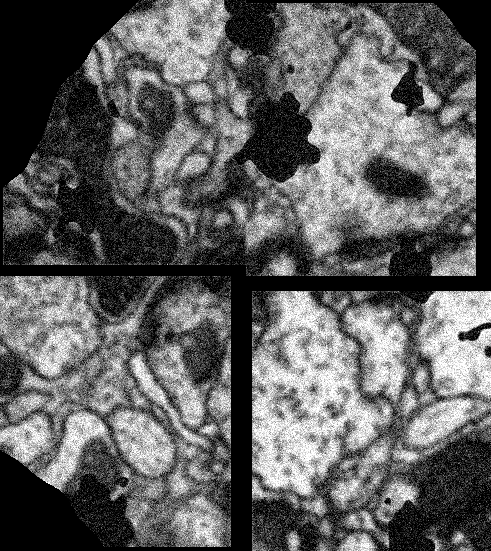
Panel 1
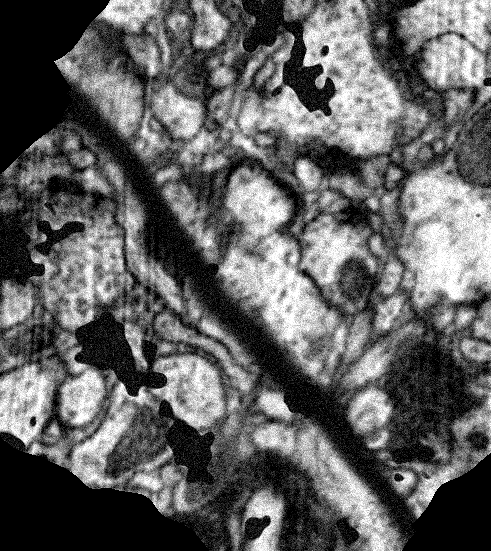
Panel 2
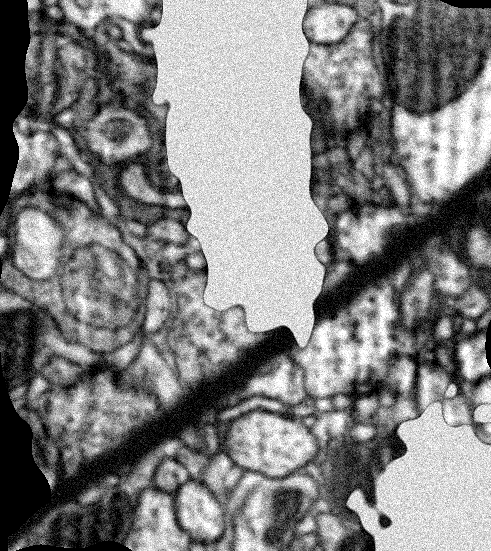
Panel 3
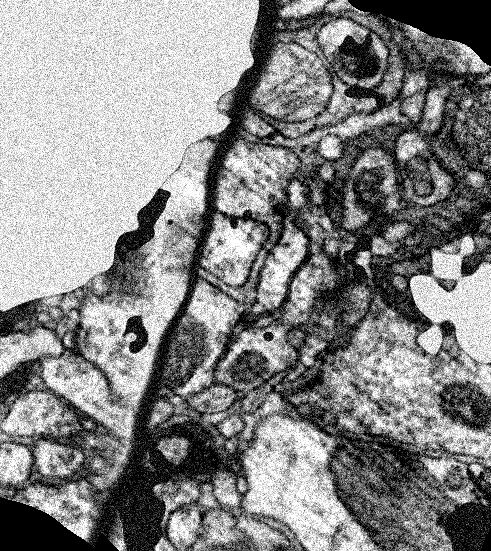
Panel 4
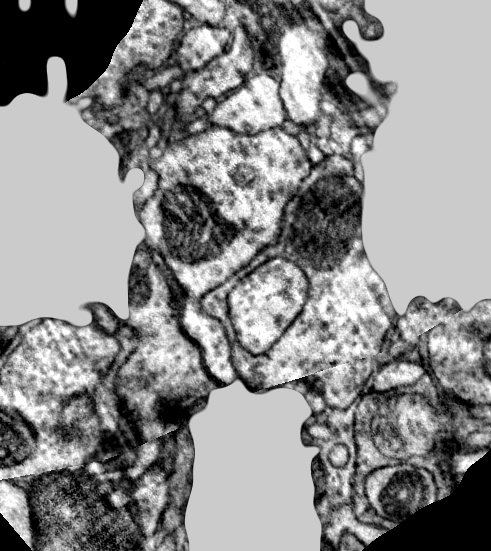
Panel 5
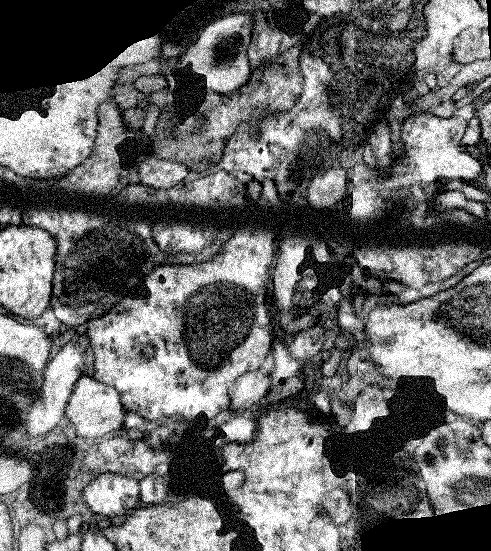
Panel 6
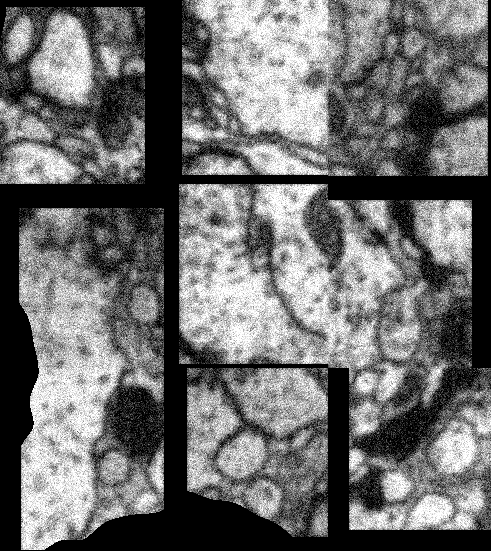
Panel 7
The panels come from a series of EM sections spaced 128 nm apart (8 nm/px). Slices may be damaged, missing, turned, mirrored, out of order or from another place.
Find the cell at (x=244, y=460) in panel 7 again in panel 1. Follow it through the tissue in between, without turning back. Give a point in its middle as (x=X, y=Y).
(x=21, y=445)

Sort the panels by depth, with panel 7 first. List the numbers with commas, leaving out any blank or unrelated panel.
7, 6, 5, 4, 3, 2, 1

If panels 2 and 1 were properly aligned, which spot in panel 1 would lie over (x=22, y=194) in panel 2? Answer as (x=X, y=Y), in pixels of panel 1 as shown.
(x=19, y=215)

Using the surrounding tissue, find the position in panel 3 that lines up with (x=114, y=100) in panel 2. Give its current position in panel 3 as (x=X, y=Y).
(x=104, y=253)

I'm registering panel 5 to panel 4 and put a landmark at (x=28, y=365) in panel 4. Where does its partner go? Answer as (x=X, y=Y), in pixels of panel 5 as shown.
(x=288, y=71)

